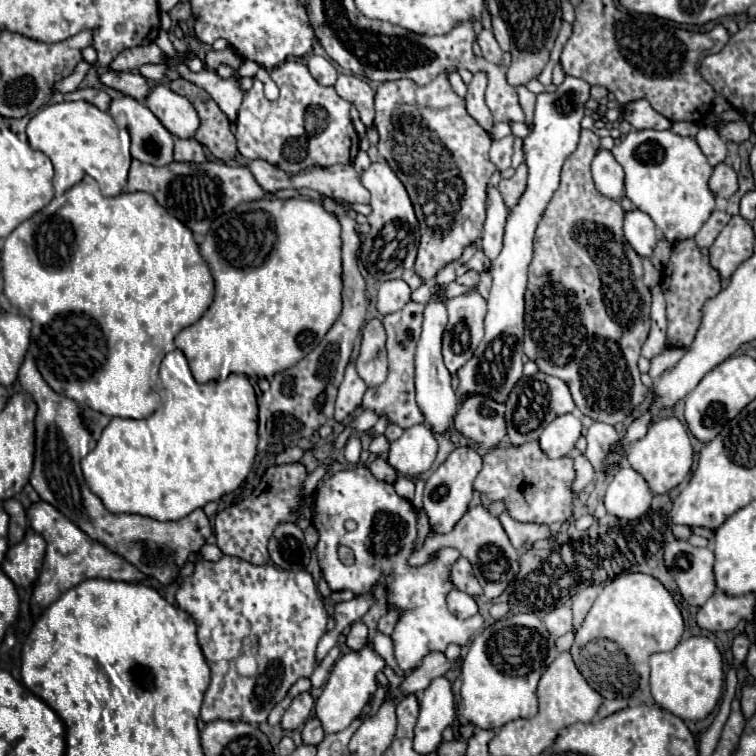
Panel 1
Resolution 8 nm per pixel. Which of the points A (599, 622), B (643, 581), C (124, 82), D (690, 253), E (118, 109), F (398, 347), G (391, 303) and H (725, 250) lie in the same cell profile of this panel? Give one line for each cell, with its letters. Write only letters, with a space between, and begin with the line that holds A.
A B
C
D
E
F
G
H

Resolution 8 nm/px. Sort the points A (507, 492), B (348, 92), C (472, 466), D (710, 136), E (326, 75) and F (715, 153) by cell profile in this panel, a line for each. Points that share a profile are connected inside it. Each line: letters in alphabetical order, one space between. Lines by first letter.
A
B
C
D F
E

